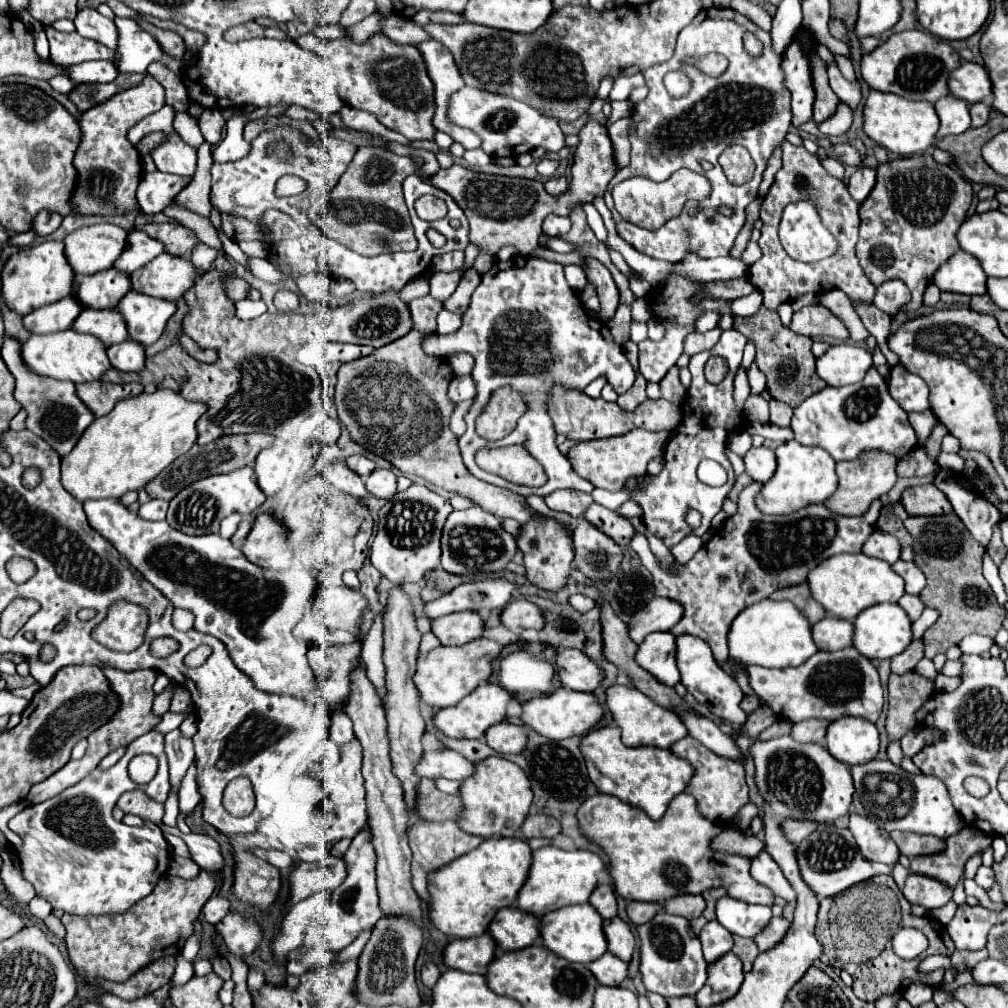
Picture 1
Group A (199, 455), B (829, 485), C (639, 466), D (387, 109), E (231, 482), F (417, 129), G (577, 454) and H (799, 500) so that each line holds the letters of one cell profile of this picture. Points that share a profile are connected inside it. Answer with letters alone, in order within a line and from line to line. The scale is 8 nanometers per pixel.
A
B H
C G
D F
E

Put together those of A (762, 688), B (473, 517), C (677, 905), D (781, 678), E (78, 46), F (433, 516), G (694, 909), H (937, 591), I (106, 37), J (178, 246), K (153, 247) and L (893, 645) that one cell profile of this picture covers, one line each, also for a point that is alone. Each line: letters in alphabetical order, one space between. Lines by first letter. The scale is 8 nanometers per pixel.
A D
B
C G
E
F
H
I
J
K
L

